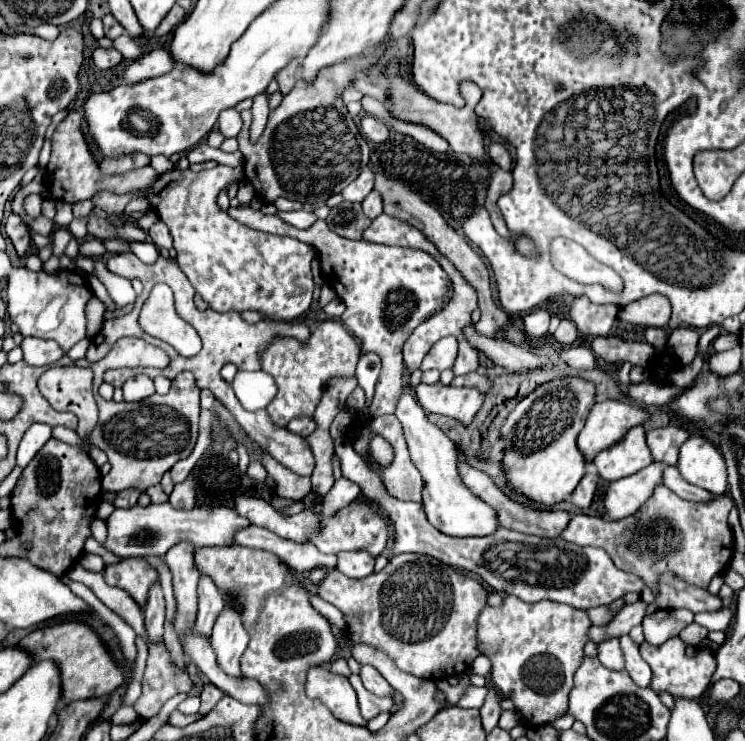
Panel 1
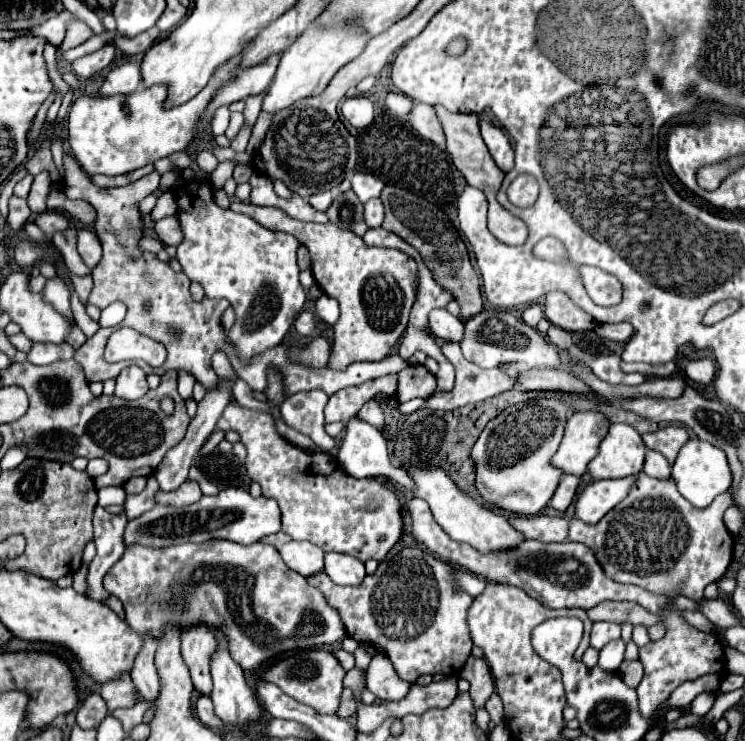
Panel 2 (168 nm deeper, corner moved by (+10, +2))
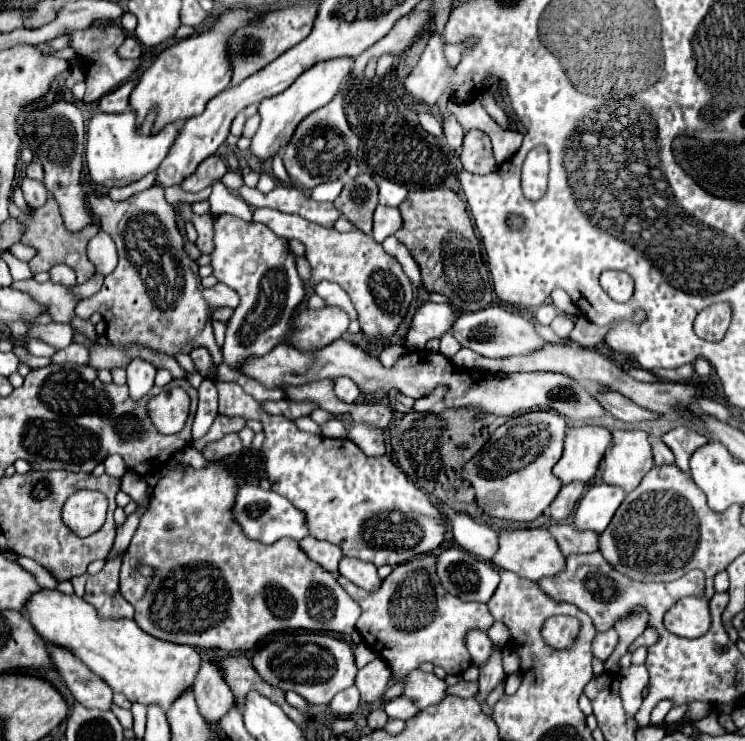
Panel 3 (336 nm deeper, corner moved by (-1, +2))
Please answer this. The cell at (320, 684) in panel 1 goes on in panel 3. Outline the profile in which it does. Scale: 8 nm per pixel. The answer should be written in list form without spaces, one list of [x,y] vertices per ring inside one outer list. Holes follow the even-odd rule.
[[[305,629],[273,635],[267,643],[255,649],[253,659],[255,671],[267,683],[279,687],[281,691],[295,691],[311,705],[327,705],[335,697],[335,693],[351,687],[357,675],[353,651],[347,641]]]

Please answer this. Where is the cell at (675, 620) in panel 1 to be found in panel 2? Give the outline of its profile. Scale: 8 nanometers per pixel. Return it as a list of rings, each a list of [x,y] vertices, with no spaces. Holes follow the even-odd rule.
[[[634,625],[634,631],[632,631],[632,641],[642,647],[646,643],[650,643],[650,635],[648,635],[648,627],[644,625]]]

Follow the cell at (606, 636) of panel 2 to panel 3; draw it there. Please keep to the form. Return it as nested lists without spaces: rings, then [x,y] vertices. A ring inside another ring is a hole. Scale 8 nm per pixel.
[[[609,629],[609,631],[595,635],[593,645],[591,645],[591,653],[595,659],[605,661],[613,653],[615,645],[617,645],[617,633],[615,633],[615,629]]]

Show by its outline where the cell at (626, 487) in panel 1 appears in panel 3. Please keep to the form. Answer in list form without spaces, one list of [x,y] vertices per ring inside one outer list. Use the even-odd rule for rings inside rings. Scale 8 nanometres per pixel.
[[[605,483],[593,485],[577,503],[573,513],[573,527],[577,531],[605,531],[623,499],[623,489],[615,489],[613,485]]]

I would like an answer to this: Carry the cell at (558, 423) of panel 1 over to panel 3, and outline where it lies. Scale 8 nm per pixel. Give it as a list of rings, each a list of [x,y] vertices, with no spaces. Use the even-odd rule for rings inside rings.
[[[531,411],[501,425],[491,435],[491,441],[463,465],[463,479],[475,489],[475,501],[483,513],[517,523],[537,519],[561,489],[561,483],[551,469],[561,457],[565,433],[565,417],[549,411]]]

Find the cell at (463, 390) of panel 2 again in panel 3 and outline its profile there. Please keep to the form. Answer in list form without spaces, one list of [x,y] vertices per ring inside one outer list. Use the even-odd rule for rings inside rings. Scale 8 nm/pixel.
[[[445,333],[441,337],[441,349],[439,351],[443,351],[443,353],[457,353],[459,349],[461,349],[461,345],[459,345],[459,341],[455,341],[455,337],[451,337],[451,333]]]

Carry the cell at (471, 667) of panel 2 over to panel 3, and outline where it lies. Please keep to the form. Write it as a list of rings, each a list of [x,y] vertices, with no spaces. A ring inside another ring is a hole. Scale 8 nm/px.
[[[471,629],[471,631],[467,631],[467,635],[465,635],[465,647],[467,647],[467,651],[469,651],[471,657],[473,657],[473,663],[475,663],[477,667],[481,667],[481,665],[487,661],[493,643],[491,643],[491,639],[487,637],[487,633],[483,633],[483,631],[479,631],[479,629]]]

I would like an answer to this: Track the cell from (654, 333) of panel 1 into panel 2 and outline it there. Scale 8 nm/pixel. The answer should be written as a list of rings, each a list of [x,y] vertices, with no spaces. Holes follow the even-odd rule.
[[[626,321],[622,323],[606,323],[606,325],[598,325],[594,329],[594,333],[600,337],[600,339],[612,339],[612,341],[628,341],[632,335],[634,335],[634,327]]]

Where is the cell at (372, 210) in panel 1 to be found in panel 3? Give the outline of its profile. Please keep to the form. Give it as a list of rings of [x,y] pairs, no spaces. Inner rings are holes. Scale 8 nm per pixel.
[[[377,205],[373,213],[373,239],[381,243],[385,237],[395,235],[401,229],[401,225],[403,225],[403,219],[397,207],[391,209],[391,207]]]

